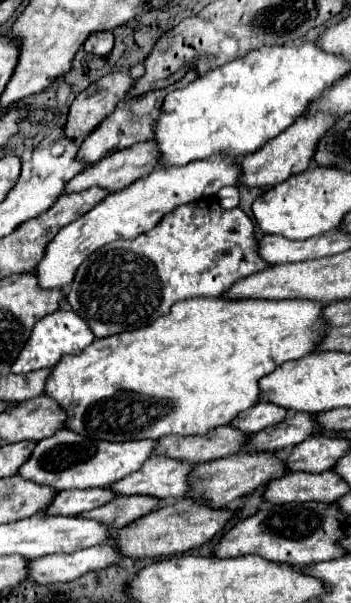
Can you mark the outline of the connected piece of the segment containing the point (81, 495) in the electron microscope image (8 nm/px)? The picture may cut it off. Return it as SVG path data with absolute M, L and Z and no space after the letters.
M87 488L87 490L63 490L57 492L47 506L45 514L49 516L73 516L77 512L93 510L97 506L113 500L115 494L109 488Z

